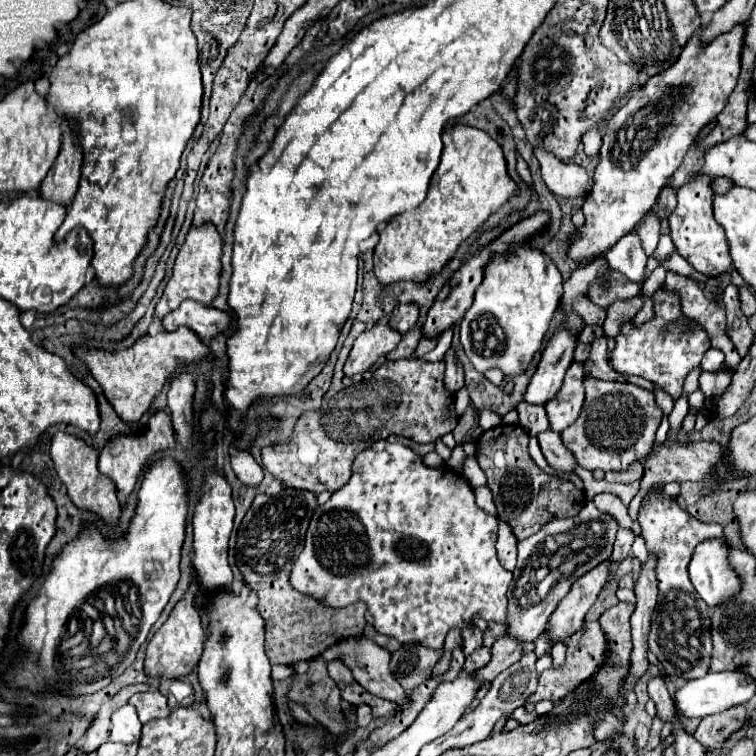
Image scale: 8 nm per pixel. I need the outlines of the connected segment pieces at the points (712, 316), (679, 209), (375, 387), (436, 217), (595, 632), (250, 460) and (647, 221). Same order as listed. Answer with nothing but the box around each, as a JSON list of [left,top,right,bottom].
[[665,271,741,372],[669,174,731,278],[261,358,457,494],[373,122,517,284],[527,622,607,702],[229,448,263,486],[635,214,663,256]]

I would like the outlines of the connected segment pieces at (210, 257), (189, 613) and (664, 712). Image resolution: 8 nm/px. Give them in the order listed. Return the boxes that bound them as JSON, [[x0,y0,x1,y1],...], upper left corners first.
[[157,224,221,318],[145,588,207,678],[649,676,671,720]]

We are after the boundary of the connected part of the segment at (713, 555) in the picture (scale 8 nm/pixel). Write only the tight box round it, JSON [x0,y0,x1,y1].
[689,540,741,608]

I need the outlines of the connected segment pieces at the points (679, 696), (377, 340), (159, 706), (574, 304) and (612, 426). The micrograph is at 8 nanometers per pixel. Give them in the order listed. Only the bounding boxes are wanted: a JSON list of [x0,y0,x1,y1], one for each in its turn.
[[673,672,755,718],[345,324,401,376],[129,692,171,724],[559,256,607,324],[561,378,663,470]]

